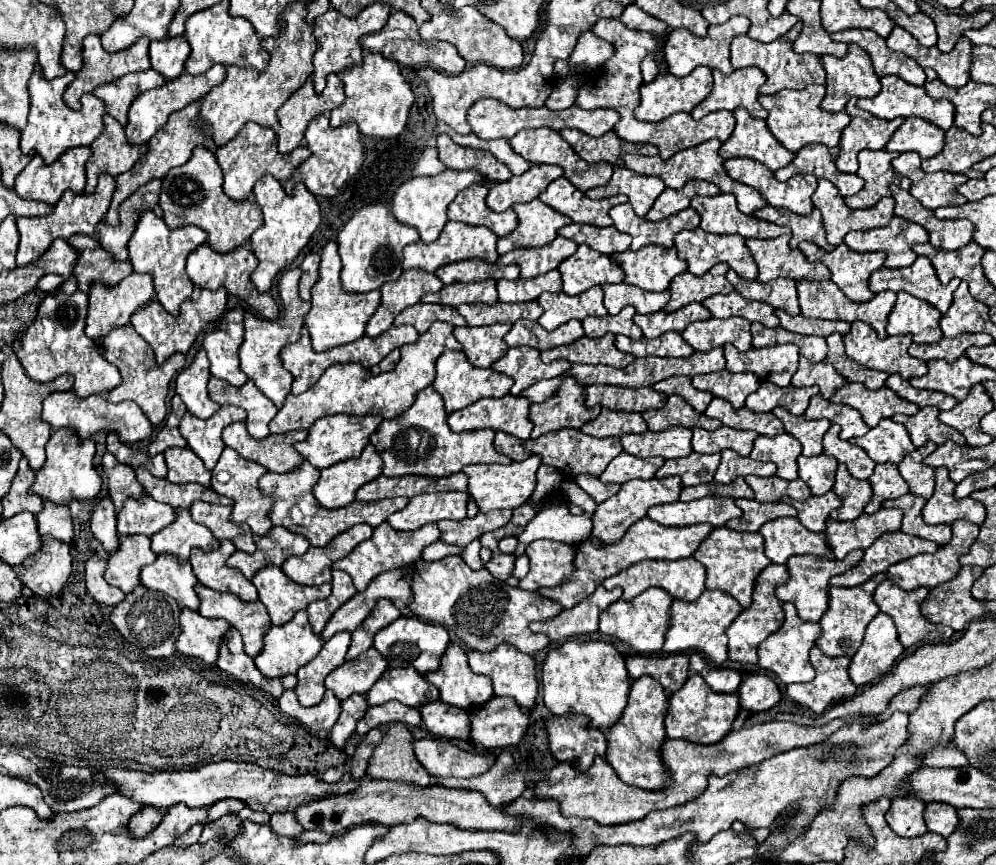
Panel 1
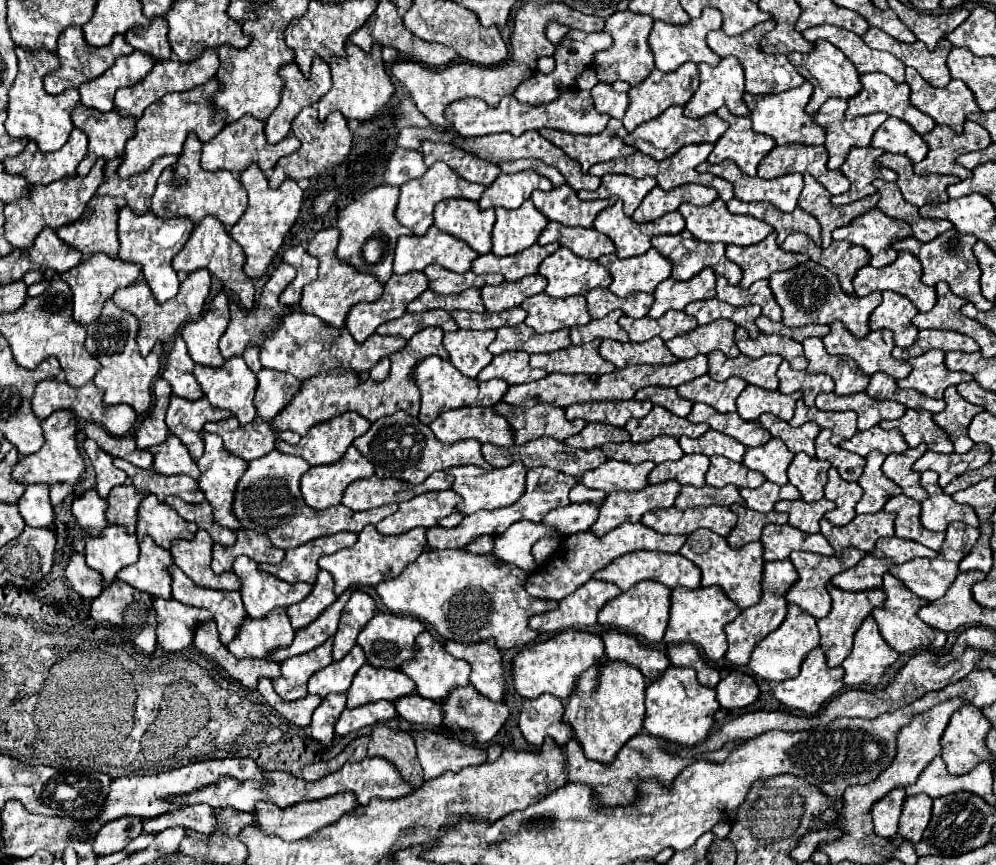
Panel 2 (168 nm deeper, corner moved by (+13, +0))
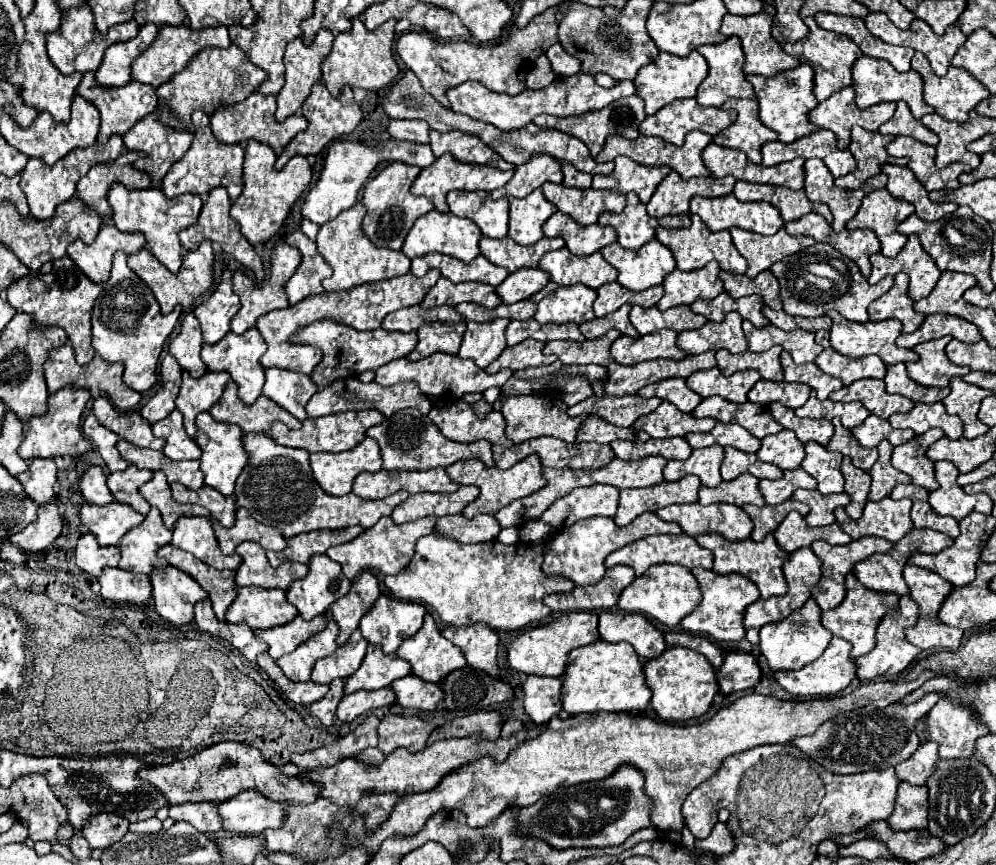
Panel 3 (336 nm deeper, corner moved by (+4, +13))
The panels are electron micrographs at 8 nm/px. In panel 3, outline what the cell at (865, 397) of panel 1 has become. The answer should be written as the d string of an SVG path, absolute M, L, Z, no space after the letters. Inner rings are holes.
M862 378L852 382L850 386L844 386L830 396L834 402L862 402L872 414L880 418L888 418L894 412L908 412L914 408L914 402L898 396L898 394L888 394L884 390L882 380L872 380L872 378Z

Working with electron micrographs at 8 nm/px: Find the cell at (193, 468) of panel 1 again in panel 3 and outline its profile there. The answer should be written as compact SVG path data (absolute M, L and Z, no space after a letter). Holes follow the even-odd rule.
M174 410L168 418L156 422L152 430L156 438L162 438L166 442L162 452L170 460L198 460L202 456L198 444L184 432L182 416L178 410Z

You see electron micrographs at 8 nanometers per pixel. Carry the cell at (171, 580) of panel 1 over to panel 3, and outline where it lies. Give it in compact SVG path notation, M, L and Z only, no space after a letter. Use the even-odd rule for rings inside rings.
M150 508L144 522L130 530L120 540L120 568L136 574L150 574L156 568L168 568L166 560L160 560L158 550L170 544L172 532L164 528L162 516L156 508Z

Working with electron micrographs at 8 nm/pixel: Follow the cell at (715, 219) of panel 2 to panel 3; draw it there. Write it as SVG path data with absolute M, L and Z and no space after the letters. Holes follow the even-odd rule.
M732 194L724 198L694 196L690 200L690 212L698 214L710 230L742 228L742 230L770 236L784 226L778 208L774 208L772 204L740 202Z

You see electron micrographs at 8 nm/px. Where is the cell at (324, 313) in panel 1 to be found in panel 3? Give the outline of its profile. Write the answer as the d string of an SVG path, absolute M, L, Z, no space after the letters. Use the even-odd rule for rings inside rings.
M354 204L352 208L340 212L334 220L324 224L318 232L318 238L316 238L318 252L324 256L324 260L334 270L332 276L326 278L322 284L326 292L348 290L348 288L354 288L356 284L396 278L410 270L410 258L406 258L402 252L388 250L388 248L376 248L370 244L370 240L364 236L360 228L364 214L366 214L366 208L362 204Z

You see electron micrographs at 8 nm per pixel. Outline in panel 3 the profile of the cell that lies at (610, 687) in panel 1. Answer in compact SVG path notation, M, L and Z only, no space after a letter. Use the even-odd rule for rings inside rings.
M568 612L552 620L550 624L528 628L524 634L514 638L508 648L508 664L522 674L560 678L568 666L568 652L578 646L594 644L598 640L598 616L594 612Z

